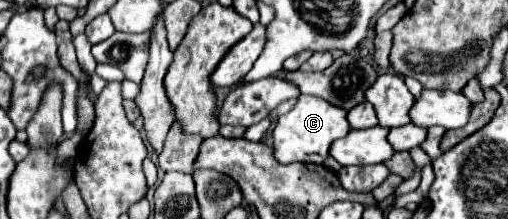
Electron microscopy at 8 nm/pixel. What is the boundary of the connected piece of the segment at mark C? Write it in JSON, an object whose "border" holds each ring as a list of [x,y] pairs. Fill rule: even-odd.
{"border":[[[300,94],[296,106],[278,118],[276,128],[272,130],[274,140],[274,158],[278,162],[310,162],[310,164],[322,164],[328,156],[328,148],[334,140],[346,136],[350,130],[346,120],[346,110],[340,110],[322,98]]]}

